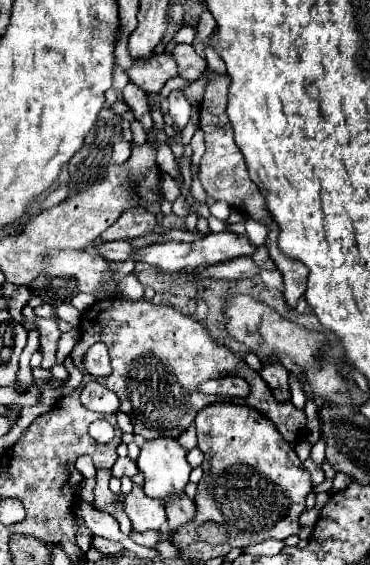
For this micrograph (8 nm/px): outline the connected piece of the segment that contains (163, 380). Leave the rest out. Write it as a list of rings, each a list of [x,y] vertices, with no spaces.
[[[110,297],[110,299],[102,299],[102,301],[96,301],[82,317],[82,323],[80,323],[80,339],[78,343],[74,345],[72,353],[70,353],[70,359],[74,363],[74,367],[78,371],[84,373],[84,379],[82,383],[86,383],[86,371],[82,367],[82,357],[86,353],[86,349],[94,343],[104,343],[108,347],[108,353],[110,353],[110,361],[112,361],[112,375],[110,377],[104,377],[104,379],[98,379],[102,385],[106,385],[108,389],[112,389],[118,399],[120,399],[120,411],[126,413],[134,425],[134,433],[142,435],[144,439],[158,439],[160,435],[166,435],[166,437],[178,437],[180,433],[184,433],[196,413],[200,411],[200,407],[204,405],[210,405],[210,395],[202,395],[196,391],[196,387],[208,379],[216,379],[216,377],[224,377],[224,375],[238,375],[238,377],[244,377],[250,385],[250,395],[244,397],[244,399],[236,399],[238,403],[244,403],[244,405],[250,405],[254,407],[256,411],[260,411],[262,415],[266,415],[274,425],[276,429],[282,433],[282,437],[290,443],[296,443],[300,439],[300,435],[304,433],[304,427],[306,427],[306,415],[304,411],[298,411],[294,409],[292,403],[288,403],[286,407],[282,407],[282,403],[274,403],[272,395],[270,395],[270,389],[266,387],[266,383],[262,383],[262,377],[252,371],[244,359],[236,357],[234,353],[230,353],[228,349],[220,347],[214,339],[208,333],[206,329],[202,327],[202,323],[190,315],[184,315],[180,311],[176,311],[174,307],[170,305],[156,305],[152,301],[146,301],[146,299],[138,299],[138,301],[132,301],[132,299],[122,299],[122,297]]]

